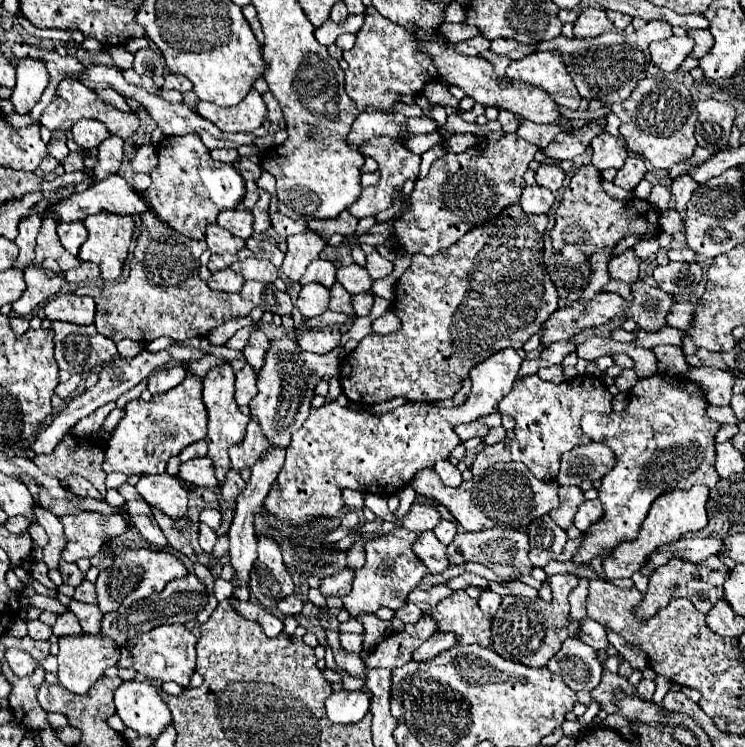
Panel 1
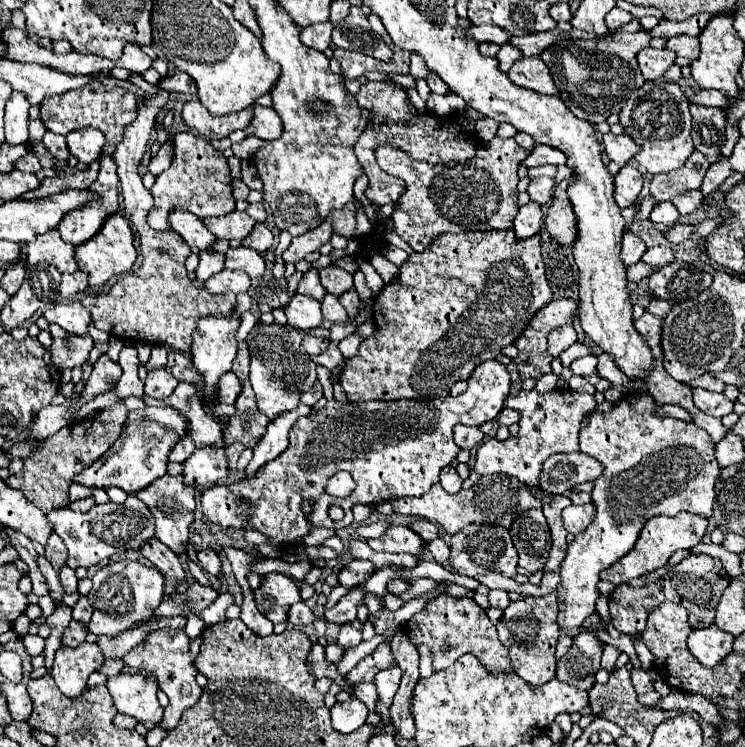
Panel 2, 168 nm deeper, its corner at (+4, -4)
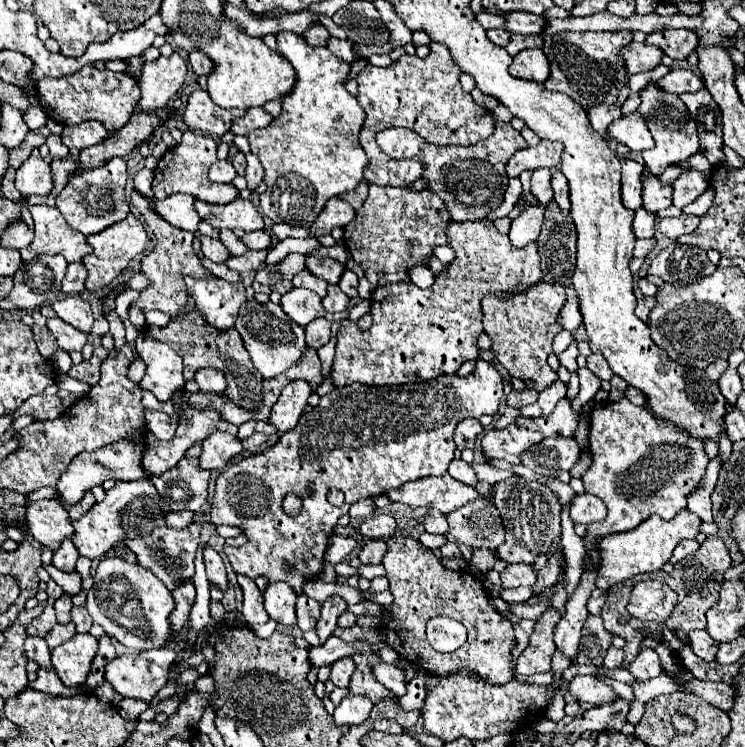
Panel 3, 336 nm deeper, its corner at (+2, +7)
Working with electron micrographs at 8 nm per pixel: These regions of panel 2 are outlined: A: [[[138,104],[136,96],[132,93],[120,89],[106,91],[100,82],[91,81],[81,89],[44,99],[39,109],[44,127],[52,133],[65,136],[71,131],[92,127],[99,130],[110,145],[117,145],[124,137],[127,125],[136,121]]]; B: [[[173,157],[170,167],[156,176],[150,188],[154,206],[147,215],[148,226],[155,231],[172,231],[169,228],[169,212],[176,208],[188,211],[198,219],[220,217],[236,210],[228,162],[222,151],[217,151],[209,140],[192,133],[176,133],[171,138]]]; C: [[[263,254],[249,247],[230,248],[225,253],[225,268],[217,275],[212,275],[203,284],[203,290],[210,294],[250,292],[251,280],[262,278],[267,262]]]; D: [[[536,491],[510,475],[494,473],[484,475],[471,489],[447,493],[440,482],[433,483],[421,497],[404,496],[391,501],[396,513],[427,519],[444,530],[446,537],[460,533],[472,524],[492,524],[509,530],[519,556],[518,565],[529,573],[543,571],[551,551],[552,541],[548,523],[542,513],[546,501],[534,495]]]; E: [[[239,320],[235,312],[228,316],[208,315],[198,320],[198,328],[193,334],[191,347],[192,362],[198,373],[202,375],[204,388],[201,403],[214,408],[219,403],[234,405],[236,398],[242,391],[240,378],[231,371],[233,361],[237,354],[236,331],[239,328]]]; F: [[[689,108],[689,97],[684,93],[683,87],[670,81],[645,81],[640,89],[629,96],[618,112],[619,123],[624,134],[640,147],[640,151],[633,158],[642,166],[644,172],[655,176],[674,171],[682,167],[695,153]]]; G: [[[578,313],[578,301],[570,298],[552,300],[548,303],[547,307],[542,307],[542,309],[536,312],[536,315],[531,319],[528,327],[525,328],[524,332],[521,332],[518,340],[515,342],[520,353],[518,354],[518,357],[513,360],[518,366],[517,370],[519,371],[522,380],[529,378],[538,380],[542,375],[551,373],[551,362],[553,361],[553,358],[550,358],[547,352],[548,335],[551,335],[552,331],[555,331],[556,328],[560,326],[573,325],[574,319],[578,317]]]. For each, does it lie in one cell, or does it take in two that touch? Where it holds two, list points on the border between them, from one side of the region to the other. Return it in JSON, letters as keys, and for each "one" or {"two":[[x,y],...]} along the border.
{"A":"one","B":"one","C":{"two":[[225,268],[241,270],[251,279]]},"D":{"two":[[541,510],[534,507],[523,510],[512,521],[508,527],[509,529]]},"E":{"two":[[230,371],[225,373],[216,383],[216,392],[213,397],[219,402]]},"F":"one","G":"one"}

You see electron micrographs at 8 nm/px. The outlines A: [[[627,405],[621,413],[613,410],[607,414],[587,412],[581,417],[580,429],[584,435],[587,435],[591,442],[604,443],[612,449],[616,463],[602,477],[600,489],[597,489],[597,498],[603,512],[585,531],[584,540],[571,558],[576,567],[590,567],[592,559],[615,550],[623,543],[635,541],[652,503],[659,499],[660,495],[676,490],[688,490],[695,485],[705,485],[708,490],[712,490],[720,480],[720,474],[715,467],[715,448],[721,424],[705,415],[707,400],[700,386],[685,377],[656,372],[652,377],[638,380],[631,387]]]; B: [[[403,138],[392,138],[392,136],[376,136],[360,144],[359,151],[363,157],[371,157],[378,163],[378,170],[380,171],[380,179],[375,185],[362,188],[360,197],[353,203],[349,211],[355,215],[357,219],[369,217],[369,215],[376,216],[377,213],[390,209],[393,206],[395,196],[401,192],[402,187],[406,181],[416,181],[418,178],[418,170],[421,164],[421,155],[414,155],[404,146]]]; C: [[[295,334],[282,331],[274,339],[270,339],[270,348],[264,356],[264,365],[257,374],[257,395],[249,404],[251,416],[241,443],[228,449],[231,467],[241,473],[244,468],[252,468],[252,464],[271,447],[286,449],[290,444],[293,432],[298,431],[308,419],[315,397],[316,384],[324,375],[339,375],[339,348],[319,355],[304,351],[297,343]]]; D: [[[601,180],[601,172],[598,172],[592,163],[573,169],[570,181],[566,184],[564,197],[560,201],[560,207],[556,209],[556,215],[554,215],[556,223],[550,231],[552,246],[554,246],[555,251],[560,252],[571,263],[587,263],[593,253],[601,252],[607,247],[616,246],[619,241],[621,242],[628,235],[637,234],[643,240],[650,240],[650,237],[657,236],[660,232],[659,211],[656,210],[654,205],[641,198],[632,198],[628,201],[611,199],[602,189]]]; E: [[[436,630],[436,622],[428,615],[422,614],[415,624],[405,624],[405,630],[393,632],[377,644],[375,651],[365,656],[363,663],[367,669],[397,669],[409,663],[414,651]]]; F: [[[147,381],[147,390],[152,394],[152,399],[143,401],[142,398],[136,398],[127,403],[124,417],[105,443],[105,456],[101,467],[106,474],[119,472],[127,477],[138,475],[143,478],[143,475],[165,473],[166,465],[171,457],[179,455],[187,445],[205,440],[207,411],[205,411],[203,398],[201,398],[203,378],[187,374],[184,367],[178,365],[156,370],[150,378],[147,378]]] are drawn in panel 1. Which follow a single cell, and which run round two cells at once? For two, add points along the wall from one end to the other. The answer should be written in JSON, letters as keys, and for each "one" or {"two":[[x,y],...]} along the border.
{"A":"one","B":"one","C":{"two":[[251,416],[253,415],[257,419],[263,435],[270,442],[271,446]]},"D":"one","E":"one","F":{"two":[[186,373],[184,378],[170,390],[153,396]]}}

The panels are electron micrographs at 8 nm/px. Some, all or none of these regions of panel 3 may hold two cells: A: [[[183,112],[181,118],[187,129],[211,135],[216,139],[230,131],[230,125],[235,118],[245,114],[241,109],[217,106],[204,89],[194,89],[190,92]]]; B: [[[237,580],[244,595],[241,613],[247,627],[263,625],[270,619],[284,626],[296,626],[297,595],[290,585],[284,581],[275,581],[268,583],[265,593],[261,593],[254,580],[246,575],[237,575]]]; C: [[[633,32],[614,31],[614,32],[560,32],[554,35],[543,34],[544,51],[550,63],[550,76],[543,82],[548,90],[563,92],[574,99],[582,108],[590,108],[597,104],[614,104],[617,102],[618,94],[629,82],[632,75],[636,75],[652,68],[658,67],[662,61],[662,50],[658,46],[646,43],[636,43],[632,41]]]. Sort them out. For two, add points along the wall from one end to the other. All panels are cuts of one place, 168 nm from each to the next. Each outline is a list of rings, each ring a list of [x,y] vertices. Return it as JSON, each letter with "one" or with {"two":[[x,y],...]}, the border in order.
{"A":"one","B":{"two":[[263,593],[263,608],[271,618]]},"C":{"two":[[632,41],[618,54],[623,70],[629,78]]}}

